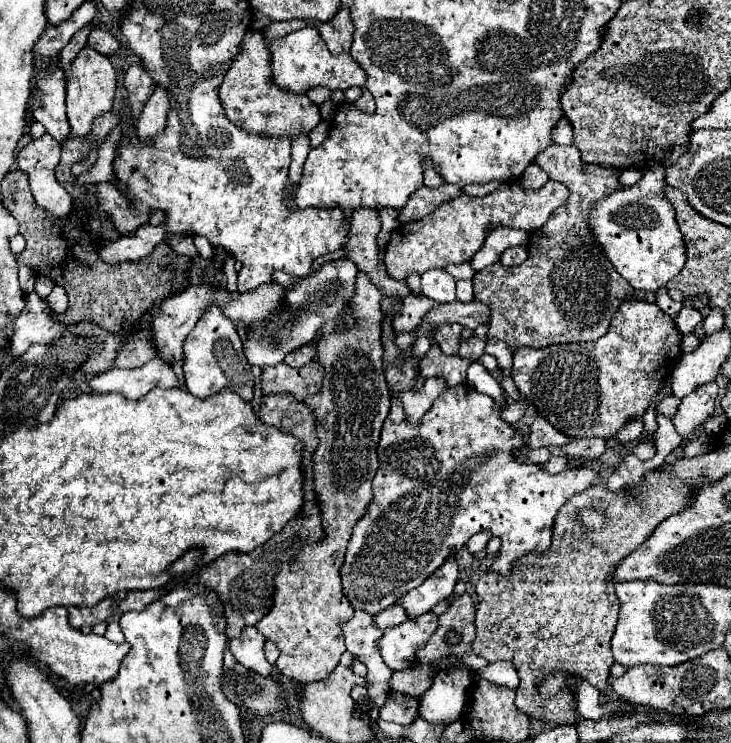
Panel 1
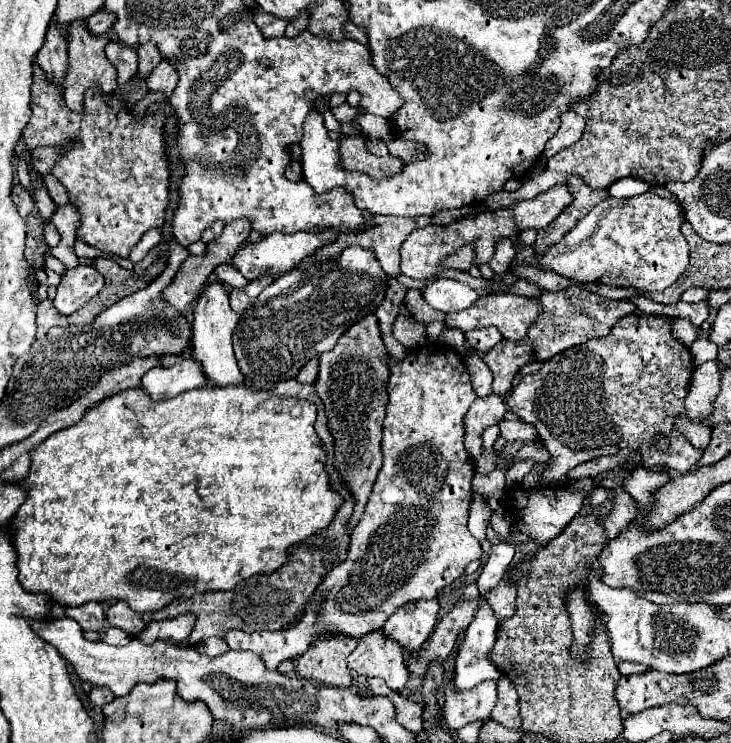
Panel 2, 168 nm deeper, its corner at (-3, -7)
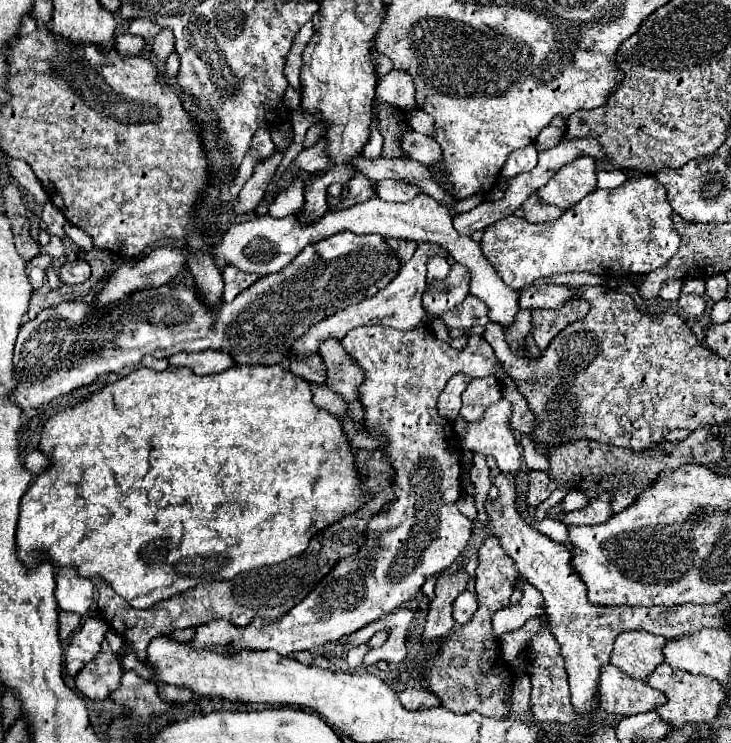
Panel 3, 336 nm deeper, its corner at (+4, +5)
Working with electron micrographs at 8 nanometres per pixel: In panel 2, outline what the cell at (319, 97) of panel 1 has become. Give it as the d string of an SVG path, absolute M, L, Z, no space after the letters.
M342 104L338 108L332 108L332 114L340 120L340 122L348 122L348 120L354 120L356 116L364 114L362 108L352 108L350 104Z

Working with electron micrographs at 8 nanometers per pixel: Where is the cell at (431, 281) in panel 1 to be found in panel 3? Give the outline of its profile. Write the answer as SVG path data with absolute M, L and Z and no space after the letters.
M441 256L431 258L427 264L427 284L433 284L435 280L445 280L449 272L451 272L451 266L447 264L445 258Z

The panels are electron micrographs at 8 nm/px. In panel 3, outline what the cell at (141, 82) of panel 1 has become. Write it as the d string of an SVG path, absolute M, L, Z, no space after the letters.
M135 18L135 20L131 20L131 26L129 26L129 34L141 36L141 38L145 38L147 42L153 40L159 32L161 32L161 28L159 28L157 24L145 20L145 18Z

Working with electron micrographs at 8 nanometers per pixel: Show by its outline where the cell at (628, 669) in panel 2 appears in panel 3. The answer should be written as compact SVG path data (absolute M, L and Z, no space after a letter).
M645 630L623 632L615 640L611 652L611 664L621 668L633 678L647 680L663 660L661 654L663 646L665 646L663 636L655 636Z

